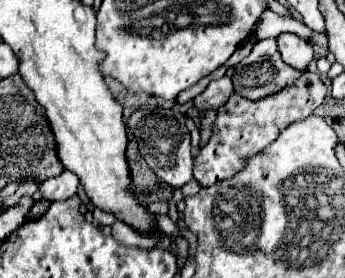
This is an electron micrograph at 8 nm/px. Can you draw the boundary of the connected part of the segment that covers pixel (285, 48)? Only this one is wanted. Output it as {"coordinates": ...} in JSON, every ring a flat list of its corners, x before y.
{"coordinates":[[279,34,277,36,277,50,281,58,293,68,307,68,313,58,313,48,309,42,301,40,297,34]]}

